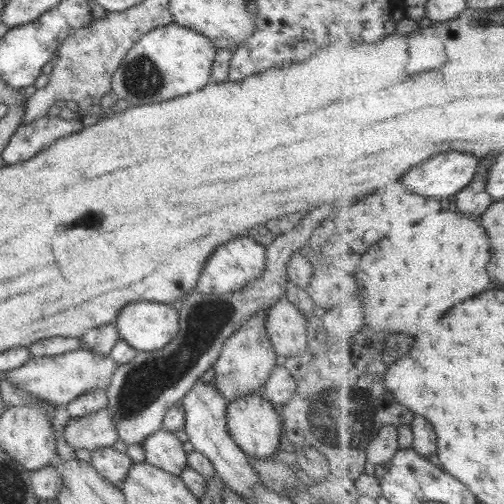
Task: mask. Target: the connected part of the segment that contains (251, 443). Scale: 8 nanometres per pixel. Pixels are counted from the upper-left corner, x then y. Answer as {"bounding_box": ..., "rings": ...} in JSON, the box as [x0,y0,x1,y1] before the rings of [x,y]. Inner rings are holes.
{"bounding_box":[225,392,282,458],"rings":[[[260,392],[243,394],[226,403],[225,425],[233,442],[248,456],[255,458],[273,458],[279,450],[279,436],[281,436],[282,422],[279,410],[272,403],[265,400]]]}

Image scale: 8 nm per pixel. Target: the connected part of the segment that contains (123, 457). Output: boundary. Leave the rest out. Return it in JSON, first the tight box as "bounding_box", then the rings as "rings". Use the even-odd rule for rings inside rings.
{"bounding_box":[89,445,132,487],"rings":[[[116,445],[97,447],[90,451],[89,465],[103,477],[105,481],[121,487],[132,460]]]}

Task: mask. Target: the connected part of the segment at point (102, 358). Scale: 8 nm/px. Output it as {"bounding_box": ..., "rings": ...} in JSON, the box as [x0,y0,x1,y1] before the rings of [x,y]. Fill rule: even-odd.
{"bounding_box":[3,347,118,405],"rings":[[[80,347],[63,354],[48,357],[31,357],[19,368],[3,373],[3,380],[13,386],[19,386],[35,398],[47,400],[51,404],[66,405],[71,400],[93,389],[106,389],[111,382],[113,371],[118,364],[110,355],[99,354],[87,348]]]}

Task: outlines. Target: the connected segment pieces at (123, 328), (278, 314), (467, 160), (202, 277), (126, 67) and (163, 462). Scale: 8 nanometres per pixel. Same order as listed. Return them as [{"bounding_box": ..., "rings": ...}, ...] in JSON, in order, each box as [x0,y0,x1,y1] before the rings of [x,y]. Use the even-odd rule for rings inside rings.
[{"bounding_box":[115,301,179,351],"rings":[[[139,301],[126,304],[117,313],[115,329],[136,351],[162,349],[175,338],[179,315],[172,304]]]},{"bounding_box":[265,298,307,357],"rings":[[[281,298],[265,313],[265,330],[276,356],[292,357],[307,347],[307,320],[291,302]]]},{"bounding_box":[401,152,481,199],"rings":[[[461,152],[437,154],[409,170],[401,181],[415,194],[438,199],[456,196],[474,181],[481,162]]]},{"bounding_box":[192,235,266,297],"rings":[[[248,235],[241,236],[241,238],[235,237],[225,244],[217,246],[217,250],[214,250],[205,261],[192,291],[205,295],[215,294],[218,297],[231,292],[240,292],[243,286],[255,281],[263,273],[263,269],[265,269],[265,249],[266,247],[255,242]]]},{"bounding_box":[111,23,216,106],"rings":[[[170,23],[159,26],[138,39],[134,46],[126,53],[113,74],[111,80],[111,92],[118,98],[122,98],[128,106],[141,106],[141,104],[153,104],[161,100],[169,100],[175,96],[183,96],[187,92],[195,92],[201,86],[206,86],[210,81],[210,70],[213,64],[216,49],[211,40],[201,34],[187,28]]]},{"bounding_box":[141,428,187,476],"rings":[[[162,428],[156,430],[148,434],[141,443],[143,460],[169,474],[179,476],[181,470],[187,465],[181,444],[182,442],[174,433]]]}]

